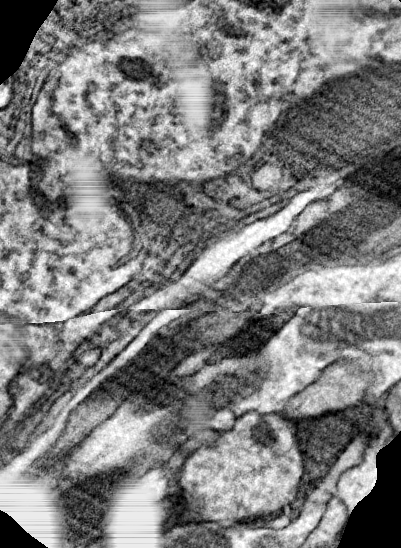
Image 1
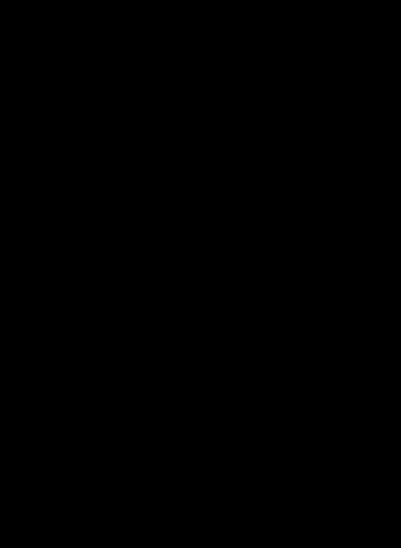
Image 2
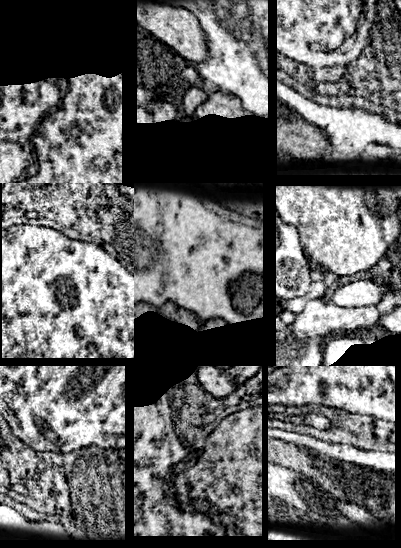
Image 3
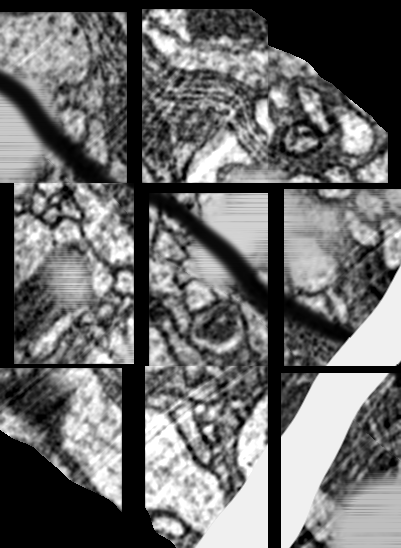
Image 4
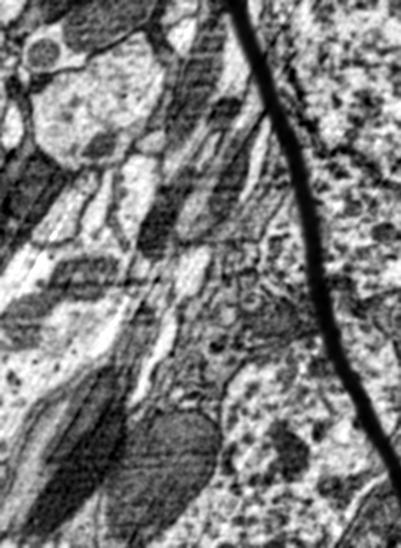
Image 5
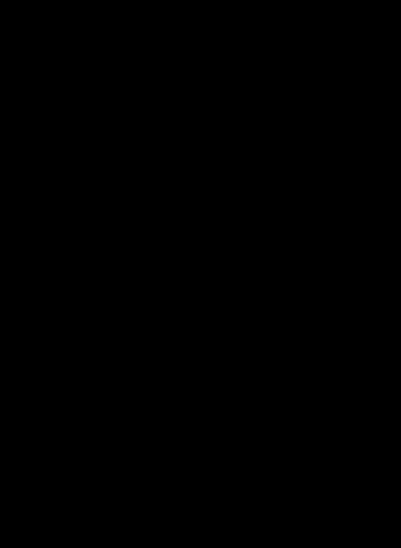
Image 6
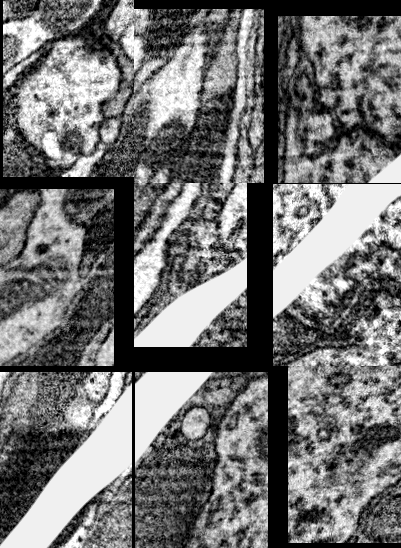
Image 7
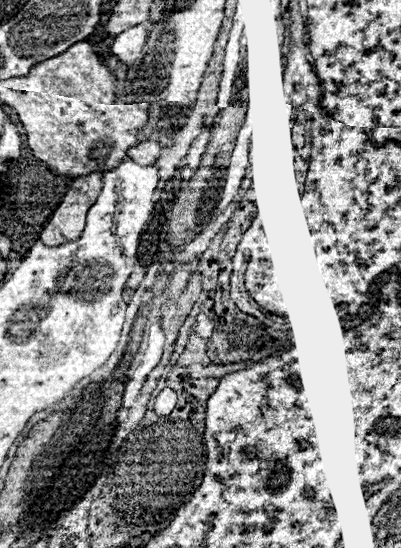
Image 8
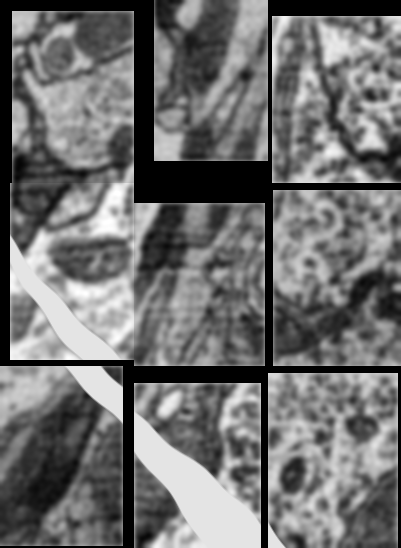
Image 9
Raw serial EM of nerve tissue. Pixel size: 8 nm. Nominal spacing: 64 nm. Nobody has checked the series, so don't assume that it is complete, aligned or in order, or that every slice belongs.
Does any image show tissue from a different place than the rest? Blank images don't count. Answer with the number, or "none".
4

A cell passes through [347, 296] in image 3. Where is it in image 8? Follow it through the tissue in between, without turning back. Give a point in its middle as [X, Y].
[10, 149]

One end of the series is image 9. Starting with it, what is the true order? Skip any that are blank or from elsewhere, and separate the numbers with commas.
9, 8, 5, 3, 1, 7

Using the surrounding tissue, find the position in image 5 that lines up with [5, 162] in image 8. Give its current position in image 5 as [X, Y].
[4, 156]

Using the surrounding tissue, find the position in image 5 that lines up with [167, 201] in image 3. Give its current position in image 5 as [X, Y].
[56, 355]

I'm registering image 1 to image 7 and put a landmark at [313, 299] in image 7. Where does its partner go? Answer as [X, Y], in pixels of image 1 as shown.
[110, 223]

